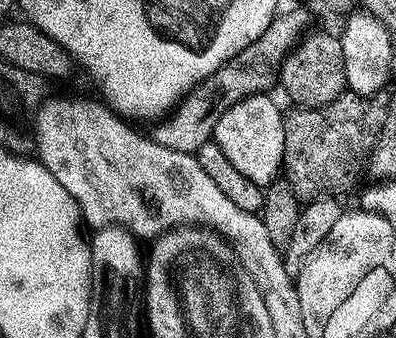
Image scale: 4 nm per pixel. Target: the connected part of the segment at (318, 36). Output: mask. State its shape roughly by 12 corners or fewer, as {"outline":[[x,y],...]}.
{"outline":[[305,32],[278,72],[293,106],[316,109],[346,89],[335,32]]}

